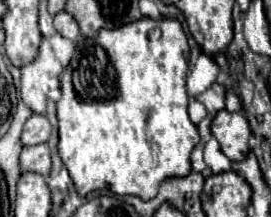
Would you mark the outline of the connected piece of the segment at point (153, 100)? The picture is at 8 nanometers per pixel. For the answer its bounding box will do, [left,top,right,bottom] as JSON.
[57,17,199,201]

